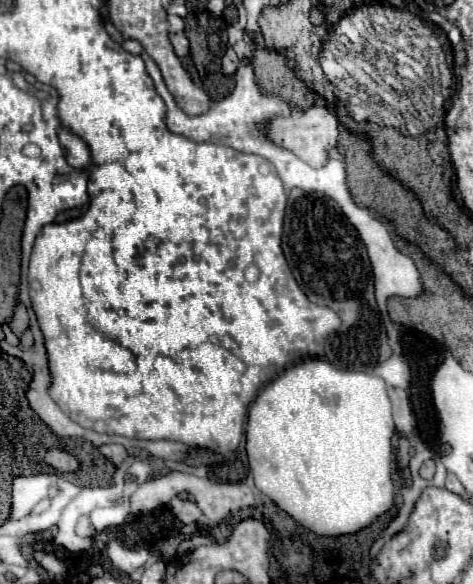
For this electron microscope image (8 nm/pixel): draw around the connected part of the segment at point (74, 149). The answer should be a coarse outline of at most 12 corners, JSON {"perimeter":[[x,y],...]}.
{"perimeter":[[59,127],[67,163],[87,171],[91,165],[85,141]]}

